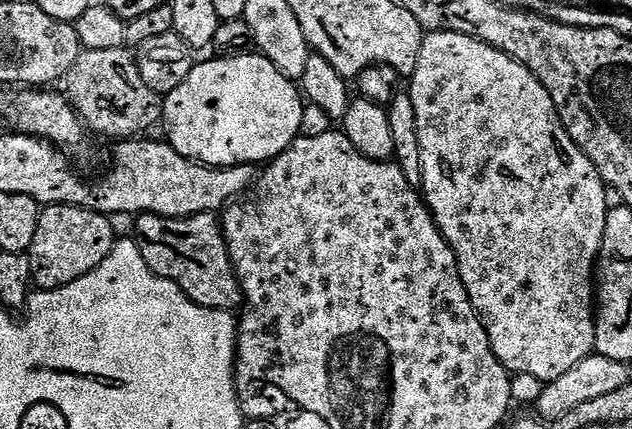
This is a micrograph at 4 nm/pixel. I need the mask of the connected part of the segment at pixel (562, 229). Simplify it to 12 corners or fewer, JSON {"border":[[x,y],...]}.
{"border":[[424,36],[422,194],[509,373],[596,349],[606,184],[506,53]]}

